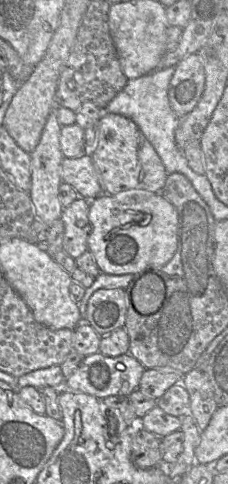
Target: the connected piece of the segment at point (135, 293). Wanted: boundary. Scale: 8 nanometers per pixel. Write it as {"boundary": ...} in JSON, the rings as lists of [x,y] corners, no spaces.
{"boundary":[[[145,273],[139,278],[131,292],[132,304],[142,315],[155,314],[166,297],[165,283],[153,273]]]}

